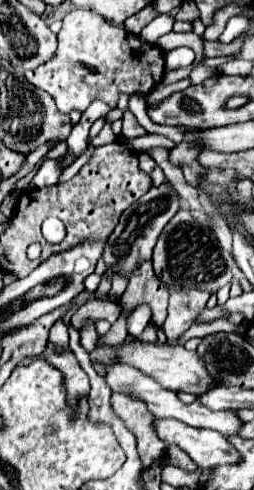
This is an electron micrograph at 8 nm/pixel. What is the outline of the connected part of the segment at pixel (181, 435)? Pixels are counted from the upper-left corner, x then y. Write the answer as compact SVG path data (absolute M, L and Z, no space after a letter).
M156 420L156 434L166 446L180 446L200 468L238 462L238 452L216 430L192 428L178 420Z

